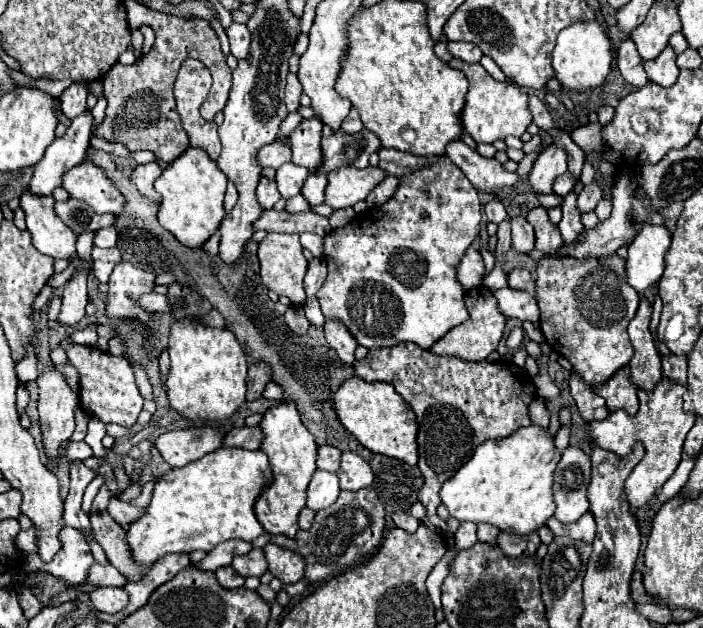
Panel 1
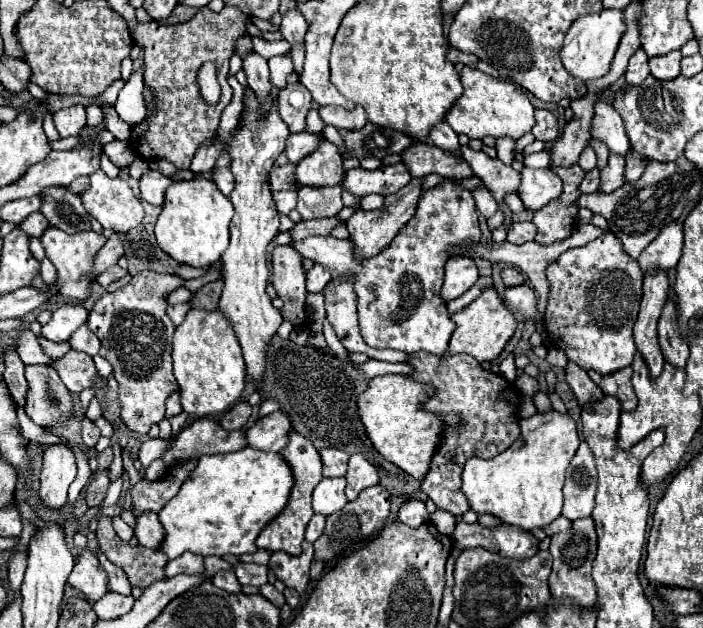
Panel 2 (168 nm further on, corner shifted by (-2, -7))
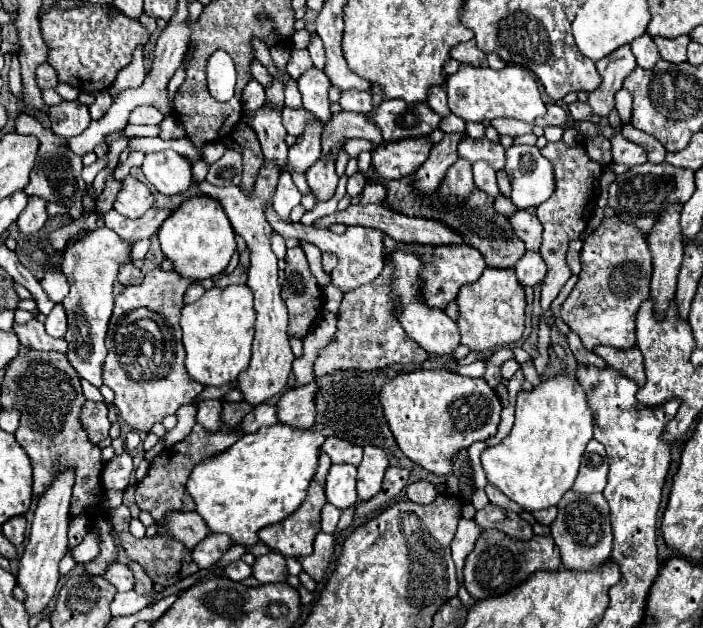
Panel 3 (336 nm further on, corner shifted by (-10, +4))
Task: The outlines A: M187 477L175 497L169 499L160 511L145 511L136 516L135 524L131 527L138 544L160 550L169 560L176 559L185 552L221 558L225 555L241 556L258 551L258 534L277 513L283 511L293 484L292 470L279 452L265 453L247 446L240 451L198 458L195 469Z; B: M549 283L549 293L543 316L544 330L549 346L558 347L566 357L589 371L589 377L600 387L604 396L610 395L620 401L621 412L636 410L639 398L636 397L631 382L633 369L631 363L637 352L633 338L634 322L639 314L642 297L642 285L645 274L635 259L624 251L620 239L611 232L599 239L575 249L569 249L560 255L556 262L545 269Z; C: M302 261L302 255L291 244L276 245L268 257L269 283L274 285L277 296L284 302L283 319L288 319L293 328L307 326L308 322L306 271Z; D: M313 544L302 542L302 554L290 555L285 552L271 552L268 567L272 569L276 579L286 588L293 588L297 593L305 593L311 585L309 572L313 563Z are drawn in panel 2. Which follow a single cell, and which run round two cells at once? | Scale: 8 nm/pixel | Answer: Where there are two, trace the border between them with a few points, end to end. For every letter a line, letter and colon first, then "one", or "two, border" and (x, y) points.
A: two, border (157, 512), (157, 518), (164, 532), (158, 548)
B: two, border (630, 366), (625, 366), (605, 377), (594, 371), (589, 372)
C: one
D: one

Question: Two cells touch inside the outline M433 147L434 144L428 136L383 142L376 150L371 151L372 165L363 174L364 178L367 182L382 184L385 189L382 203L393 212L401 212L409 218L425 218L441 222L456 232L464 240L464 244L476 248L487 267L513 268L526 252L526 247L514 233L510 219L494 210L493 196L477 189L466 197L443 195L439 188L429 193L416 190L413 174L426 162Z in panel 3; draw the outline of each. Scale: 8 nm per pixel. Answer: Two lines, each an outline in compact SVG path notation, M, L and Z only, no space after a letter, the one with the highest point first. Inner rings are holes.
M428 136L383 142L372 150L372 167L386 180L413 175L428 159L434 144Z
M372 165L363 175L367 182L382 184L385 189L385 198L382 203L385 207L393 212L401 212L409 218L425 218L445 224L464 240L464 244L480 252L487 267L513 268L517 260L520 260L526 252L524 242L520 241L510 225L510 219L494 210L494 197L489 196L487 192L476 189L468 196L461 197L460 195L443 195L437 188L433 192L424 193L416 190L414 175L404 176L397 180L386 180L378 175L378 171Z

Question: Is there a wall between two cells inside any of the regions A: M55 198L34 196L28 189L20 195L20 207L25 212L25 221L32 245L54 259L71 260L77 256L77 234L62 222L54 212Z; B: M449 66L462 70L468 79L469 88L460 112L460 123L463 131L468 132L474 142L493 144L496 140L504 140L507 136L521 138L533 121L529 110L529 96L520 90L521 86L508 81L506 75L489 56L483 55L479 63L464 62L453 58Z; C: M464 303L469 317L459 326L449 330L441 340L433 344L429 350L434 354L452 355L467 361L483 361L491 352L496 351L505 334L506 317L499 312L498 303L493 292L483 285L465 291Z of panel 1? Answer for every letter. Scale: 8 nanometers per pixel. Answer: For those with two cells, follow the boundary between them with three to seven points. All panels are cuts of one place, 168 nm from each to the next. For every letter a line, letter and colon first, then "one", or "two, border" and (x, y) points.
A: one
B: two, border (478, 63), (496, 80), (506, 79)
C: one

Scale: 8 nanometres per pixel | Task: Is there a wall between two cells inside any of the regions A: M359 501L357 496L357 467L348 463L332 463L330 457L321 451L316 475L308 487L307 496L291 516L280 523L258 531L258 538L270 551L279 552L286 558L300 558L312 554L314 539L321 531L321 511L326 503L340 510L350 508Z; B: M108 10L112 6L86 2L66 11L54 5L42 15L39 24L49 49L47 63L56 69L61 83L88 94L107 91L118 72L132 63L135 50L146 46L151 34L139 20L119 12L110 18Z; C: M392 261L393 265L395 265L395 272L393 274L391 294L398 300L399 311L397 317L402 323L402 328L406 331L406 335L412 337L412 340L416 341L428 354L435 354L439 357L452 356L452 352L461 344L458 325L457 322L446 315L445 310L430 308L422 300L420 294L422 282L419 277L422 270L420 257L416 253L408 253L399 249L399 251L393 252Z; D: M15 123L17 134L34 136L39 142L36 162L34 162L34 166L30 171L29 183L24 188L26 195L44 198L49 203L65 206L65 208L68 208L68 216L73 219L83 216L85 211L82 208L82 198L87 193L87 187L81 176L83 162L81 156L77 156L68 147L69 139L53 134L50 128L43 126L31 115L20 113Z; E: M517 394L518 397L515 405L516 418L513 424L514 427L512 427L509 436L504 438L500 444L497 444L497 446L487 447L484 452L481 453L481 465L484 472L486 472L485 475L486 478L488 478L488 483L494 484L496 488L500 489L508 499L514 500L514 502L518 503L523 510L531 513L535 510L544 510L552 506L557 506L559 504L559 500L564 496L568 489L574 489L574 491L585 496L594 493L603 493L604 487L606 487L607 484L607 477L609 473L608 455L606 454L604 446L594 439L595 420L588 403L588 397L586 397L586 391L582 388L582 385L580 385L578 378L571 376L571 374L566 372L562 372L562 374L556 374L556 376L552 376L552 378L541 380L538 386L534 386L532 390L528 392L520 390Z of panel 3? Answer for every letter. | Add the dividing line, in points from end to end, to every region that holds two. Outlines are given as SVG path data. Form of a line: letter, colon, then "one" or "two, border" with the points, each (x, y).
A: two, border (332, 463), (327, 472), (324, 485), (324, 495), (327, 502)
B: one
C: one
D: one
E: two, border (593, 439), (585, 446), (585, 450), (581, 455), (578, 471), (572, 484), (573, 488)

